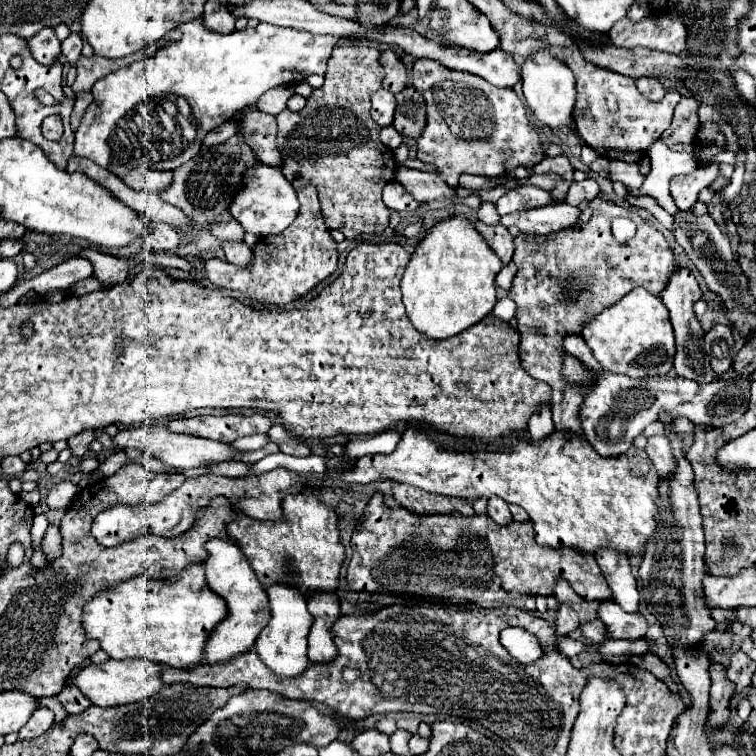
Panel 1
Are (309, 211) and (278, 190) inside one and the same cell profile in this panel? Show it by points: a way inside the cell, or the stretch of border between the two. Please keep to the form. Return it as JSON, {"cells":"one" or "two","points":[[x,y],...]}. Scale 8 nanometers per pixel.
{"cells":"two","points":[[258,239],[269,235],[278,235],[295,220],[300,207],[296,190]]}

